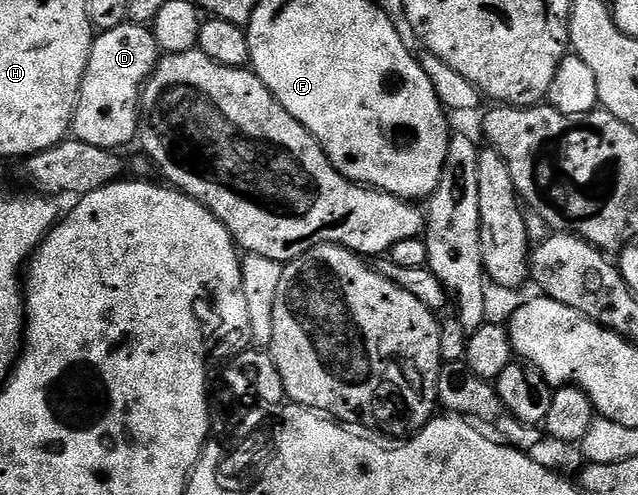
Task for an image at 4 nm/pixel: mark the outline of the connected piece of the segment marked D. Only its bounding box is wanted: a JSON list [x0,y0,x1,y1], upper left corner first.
[71,21,159,151]

